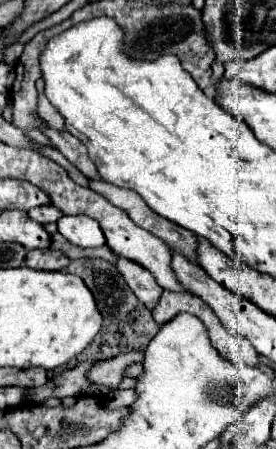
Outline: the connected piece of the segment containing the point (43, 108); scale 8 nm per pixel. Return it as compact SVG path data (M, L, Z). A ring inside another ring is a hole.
M40 78L36 82L36 88L38 88L38 114L56 130L64 130L64 118L56 112L56 108L50 104L50 100L44 96L44 80Z

